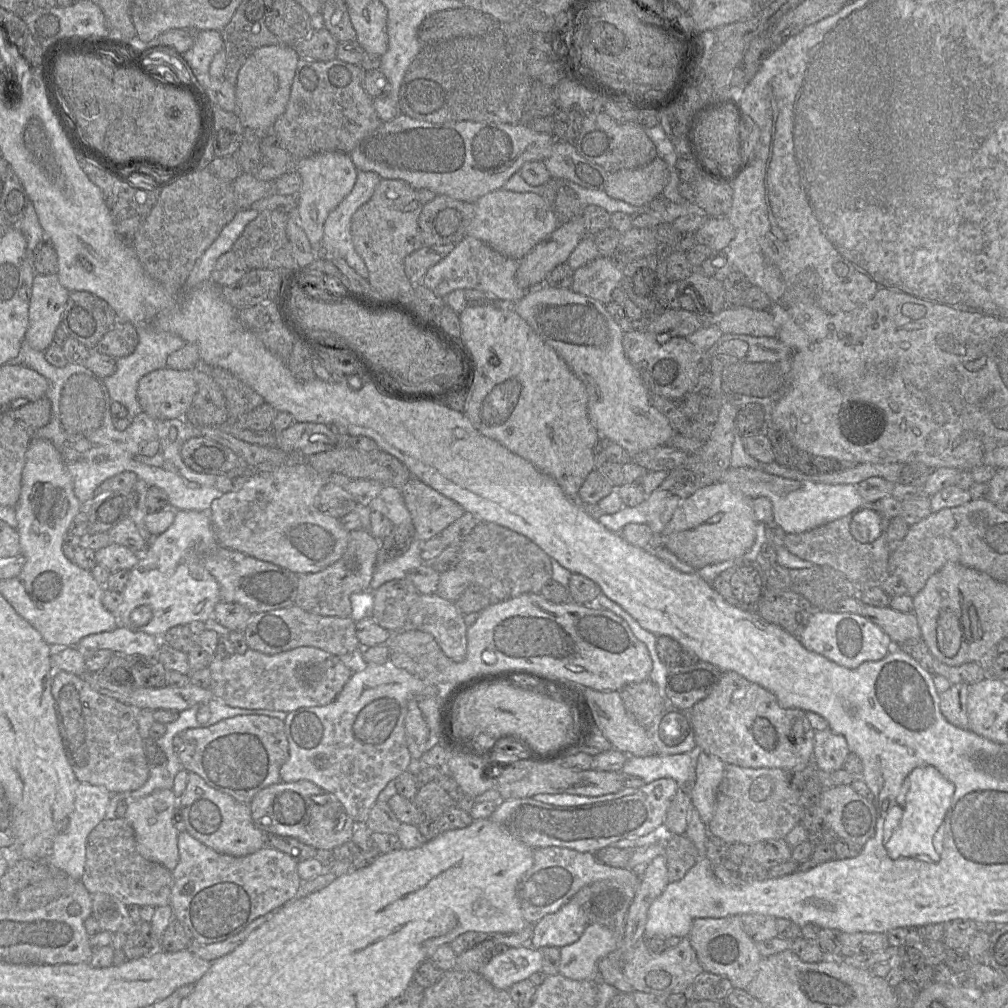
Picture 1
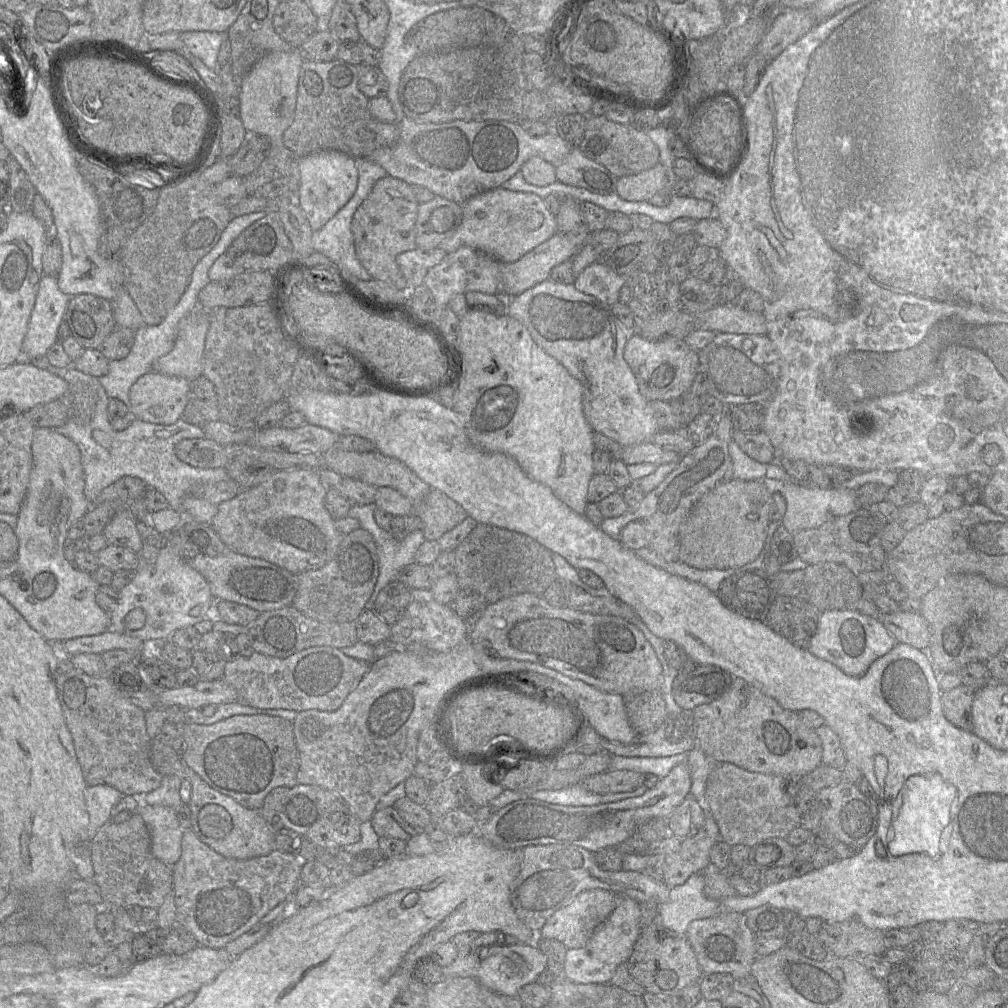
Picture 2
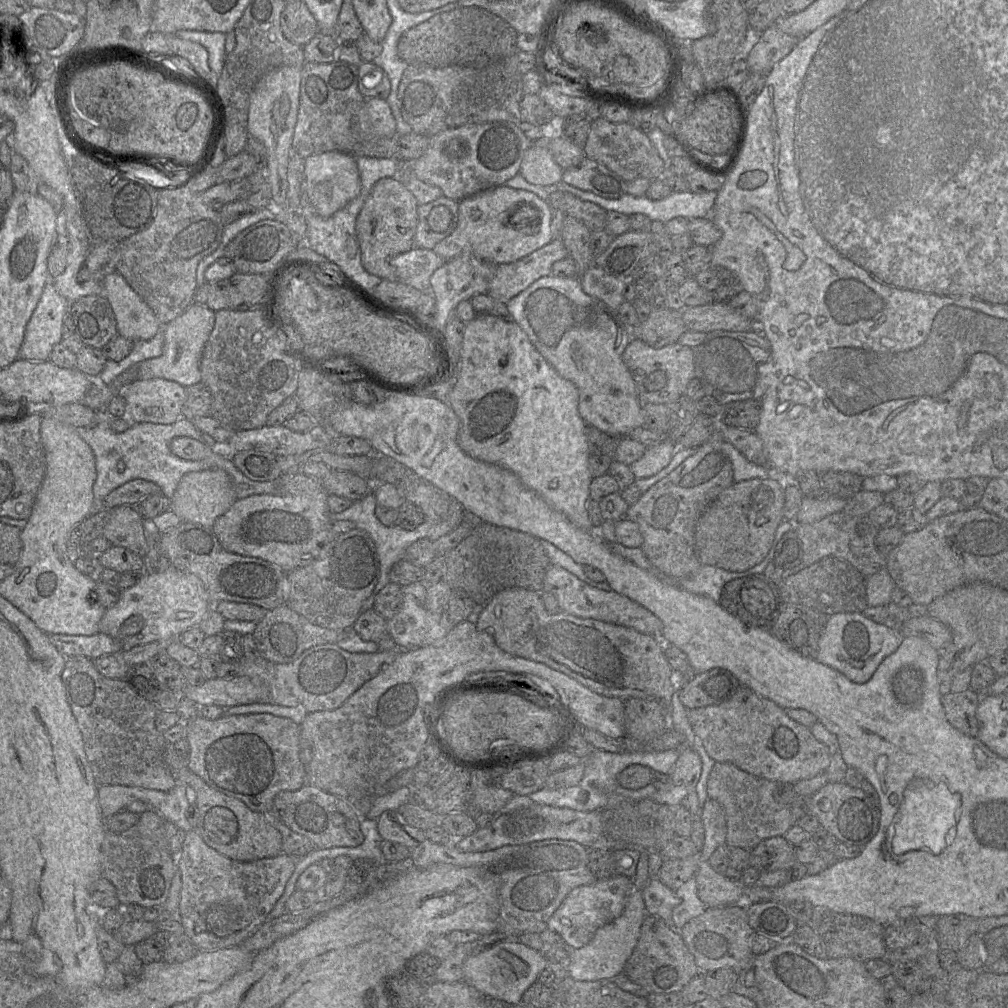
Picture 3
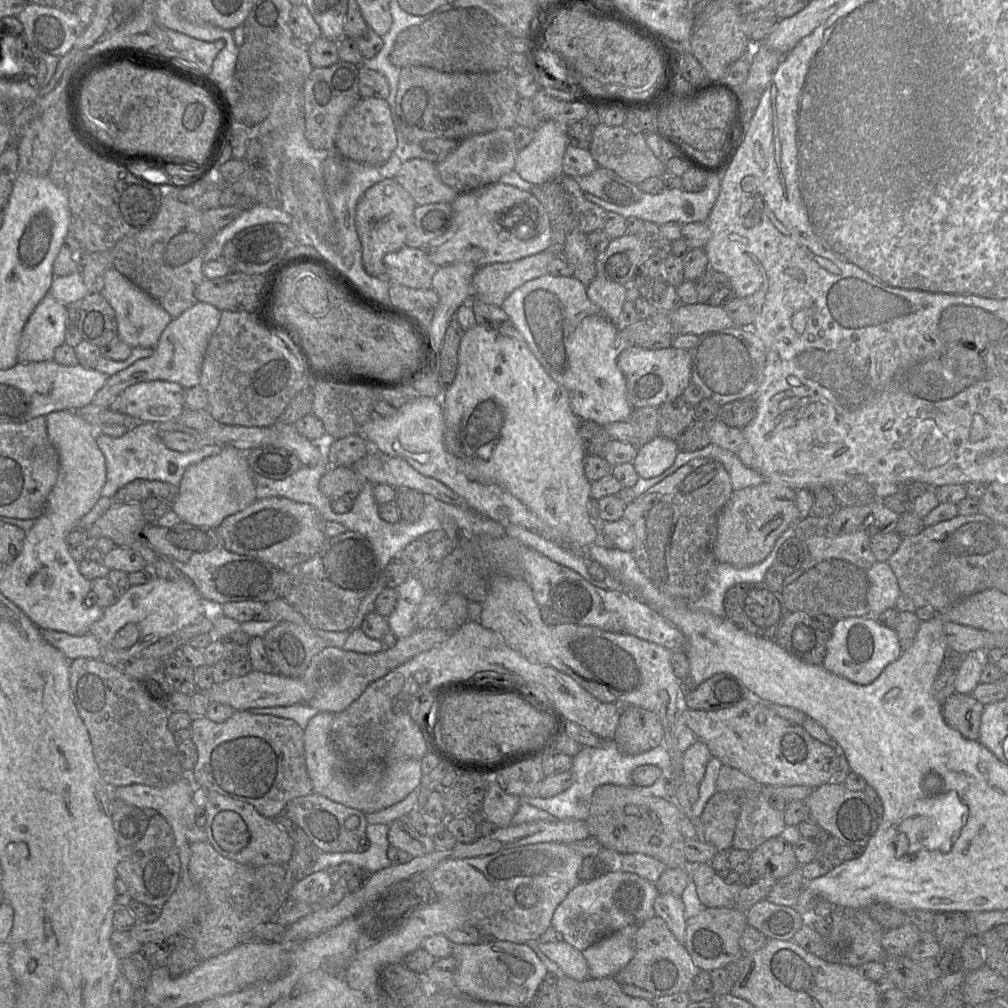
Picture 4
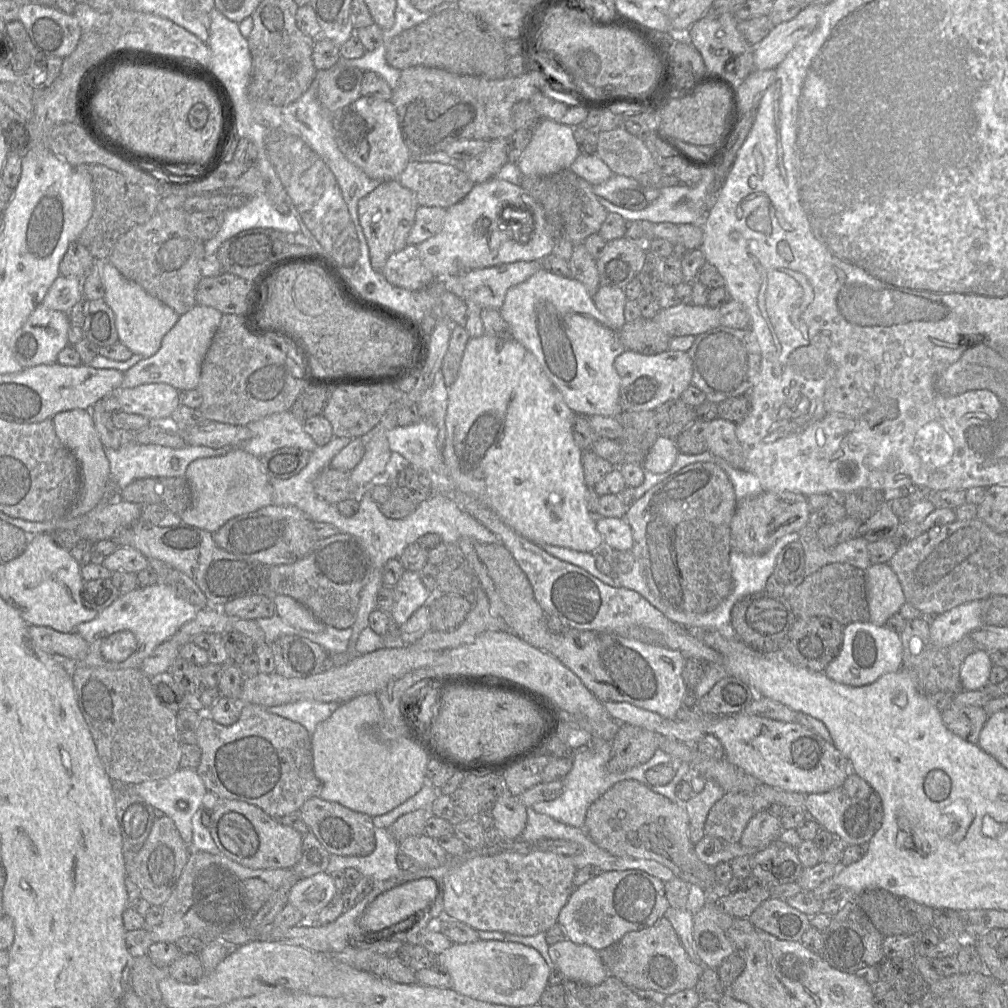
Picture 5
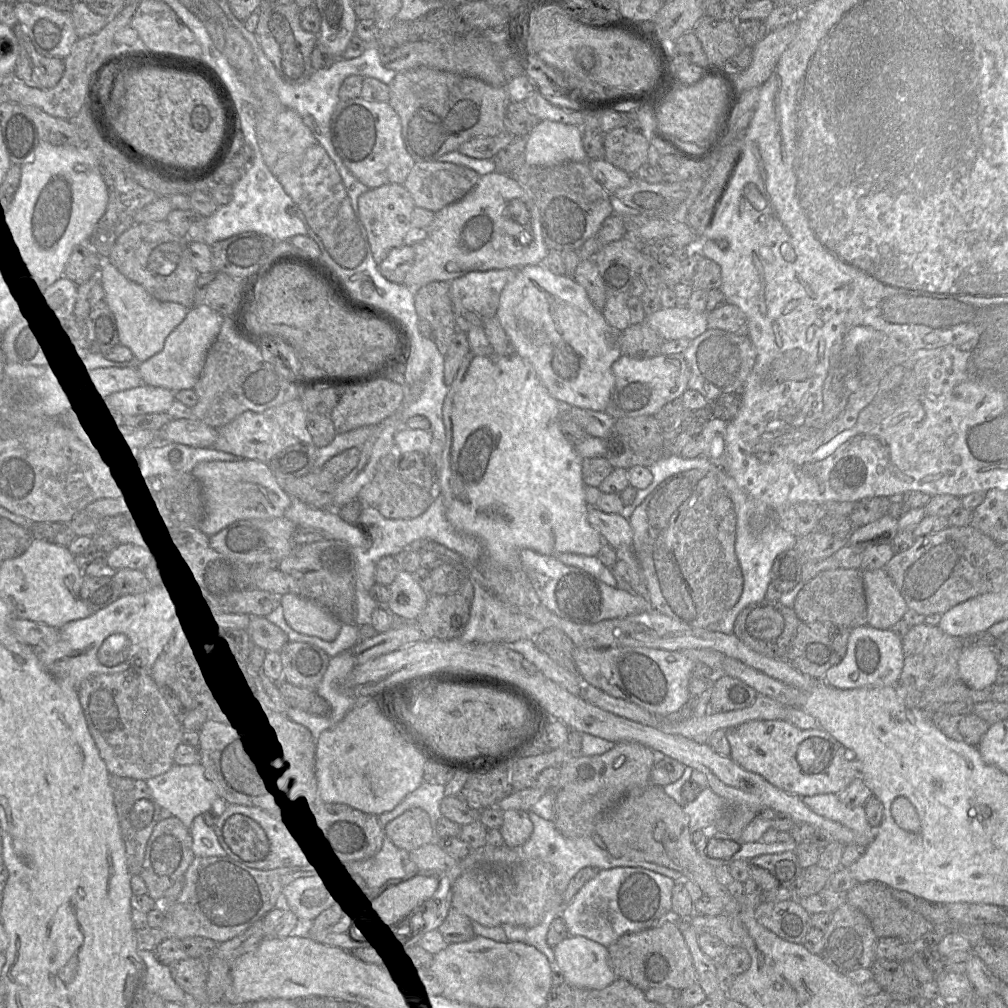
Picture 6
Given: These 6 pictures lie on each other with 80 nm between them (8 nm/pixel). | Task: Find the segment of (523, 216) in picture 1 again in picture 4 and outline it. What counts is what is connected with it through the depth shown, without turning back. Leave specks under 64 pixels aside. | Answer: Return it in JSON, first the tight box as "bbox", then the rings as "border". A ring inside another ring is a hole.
{"bbox":[424,181,551,267],"border":[[[497,181],[458,193],[451,204],[453,222],[450,229],[424,247],[428,258],[438,267],[454,263],[470,263],[482,267],[492,263],[515,261],[550,249],[551,221],[540,201],[531,192]],[[529,203],[534,204],[537,210],[537,216],[532,216],[533,220],[530,218],[529,222],[520,223],[512,219],[508,222],[509,215],[504,217],[513,209],[523,209],[527,215],[526,206]]]}

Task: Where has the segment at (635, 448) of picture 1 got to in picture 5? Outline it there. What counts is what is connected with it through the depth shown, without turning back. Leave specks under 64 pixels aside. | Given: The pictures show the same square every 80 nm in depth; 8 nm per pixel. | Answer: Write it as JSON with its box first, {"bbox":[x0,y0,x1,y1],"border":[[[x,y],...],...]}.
{"bbox":[499,268,626,418],"border":[[[540,268],[527,280],[508,289],[499,311],[509,325],[511,338],[534,354],[547,377],[574,413],[618,418],[621,414],[621,378],[614,368],[614,360],[626,348],[620,337],[620,328],[598,310],[593,297],[581,282]]]}

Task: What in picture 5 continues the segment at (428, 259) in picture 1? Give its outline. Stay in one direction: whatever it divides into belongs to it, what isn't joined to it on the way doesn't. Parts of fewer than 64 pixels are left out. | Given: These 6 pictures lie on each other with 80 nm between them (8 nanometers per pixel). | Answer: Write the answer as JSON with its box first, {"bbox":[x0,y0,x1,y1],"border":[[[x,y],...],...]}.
{"bbox":[382,245,436,291],"border":[[[406,245],[391,254],[382,274],[390,284],[409,291],[422,290],[436,280],[436,276],[423,264],[415,245]]]}

